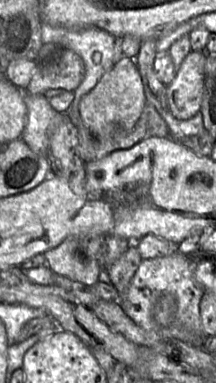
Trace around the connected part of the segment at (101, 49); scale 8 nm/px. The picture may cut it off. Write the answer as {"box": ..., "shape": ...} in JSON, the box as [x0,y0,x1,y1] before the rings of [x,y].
{"box":[41,20,116,118],"shape":[[[45,20],[42,21],[41,38],[45,45],[55,45],[59,48],[69,48],[76,52],[83,60],[85,74],[80,85],[74,90],[75,99],[71,107],[66,112],[69,117],[79,118],[79,105],[81,98],[92,90],[101,77],[114,65],[114,45],[116,37],[98,27],[88,27],[85,29],[67,29],[60,26],[53,26]]]}

